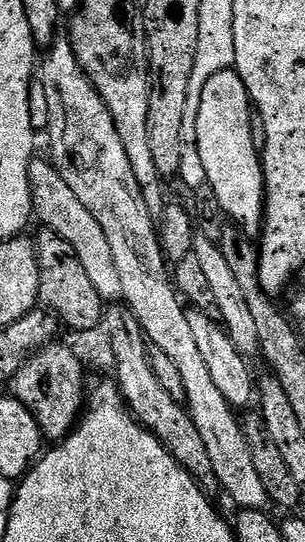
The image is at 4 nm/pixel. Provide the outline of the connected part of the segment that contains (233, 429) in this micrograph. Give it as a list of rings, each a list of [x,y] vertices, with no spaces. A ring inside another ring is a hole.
[[[52,41],[46,47],[44,54],[47,55],[44,58],[42,55],[37,70],[37,82],[43,85],[43,102],[47,105],[47,122],[51,125],[50,161],[55,163],[55,170],[61,172],[61,180],[69,184],[77,200],[81,200],[81,204],[93,212],[97,224],[101,224],[101,232],[105,232],[117,264],[125,305],[137,316],[137,324],[141,324],[148,343],[166,352],[177,367],[181,384],[185,384],[185,405],[193,424],[197,424],[197,432],[201,432],[201,440],[205,440],[218,489],[223,489],[239,510],[267,510],[269,499],[265,484],[261,484],[261,476],[257,476],[240,419],[215,387],[205,359],[197,349],[185,303],[175,288],[168,259],[163,257],[156,219],[152,218],[141,196],[141,184],[137,184],[137,176],[133,176],[125,144],[121,144],[121,136],[117,136],[117,124],[113,124],[105,100],[101,100],[97,88],[81,68],[70,41],[59,41]]]

